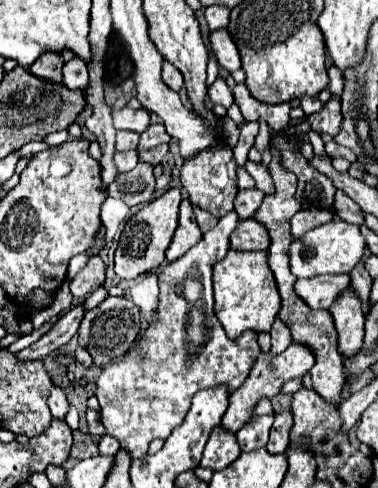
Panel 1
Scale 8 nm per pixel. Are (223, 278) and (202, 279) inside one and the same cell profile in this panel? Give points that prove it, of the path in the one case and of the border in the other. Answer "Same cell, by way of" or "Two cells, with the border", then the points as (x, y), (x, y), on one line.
Two cells, with the border (230, 249), (226, 256), (217, 261), (213, 267), (214, 312), (222, 328), (226, 331), (228, 338), (236, 340), (245, 331), (254, 331), (258, 335)

